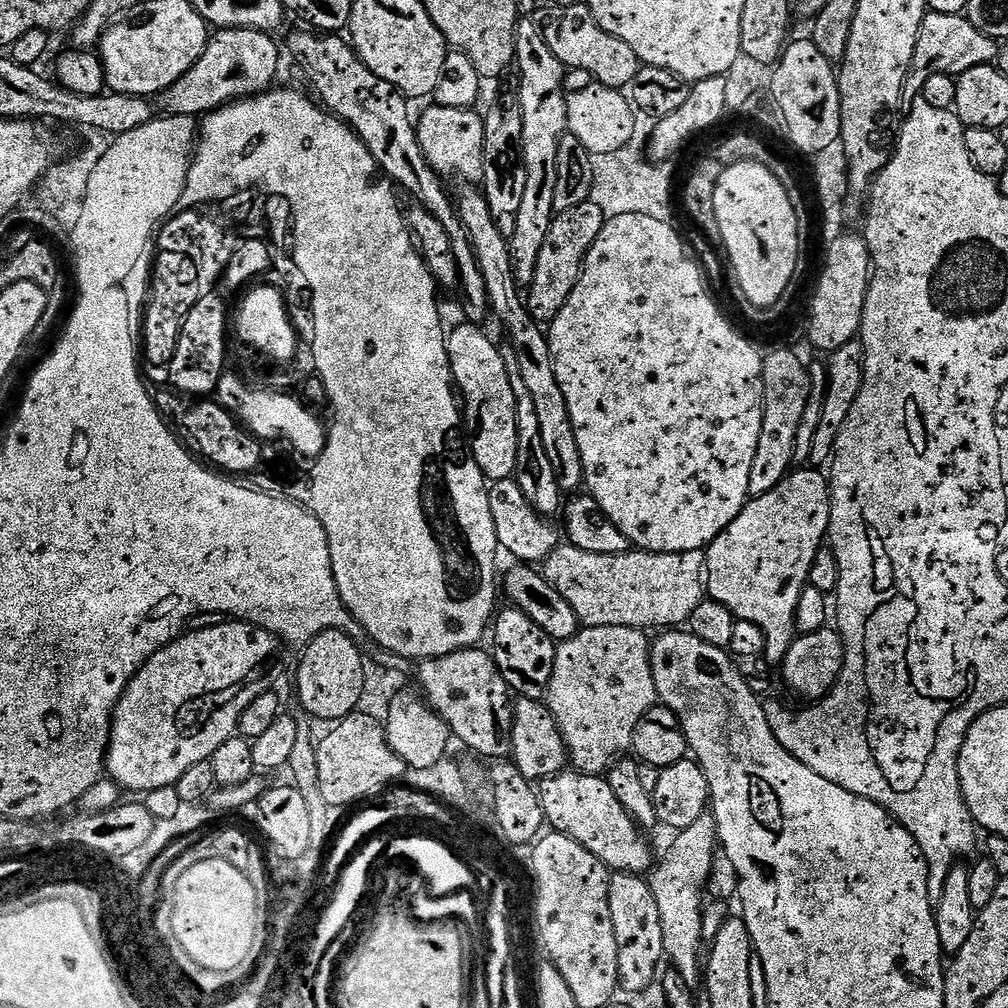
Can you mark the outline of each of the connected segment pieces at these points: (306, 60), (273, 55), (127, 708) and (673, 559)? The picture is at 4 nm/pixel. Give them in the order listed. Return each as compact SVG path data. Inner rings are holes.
M312 30L304 31L308 32L289 34L288 48L286 44L287 55L289 52L304 67L304 72L312 83L311 91L318 97L319 103L332 115L339 116L345 124L351 126L356 135L364 141L379 169L401 189L412 186L410 192L420 199L419 205L444 227L457 264L458 288L463 294L465 319L477 326L483 325L484 320L489 319L491 311L485 278L477 264L472 240L469 239L464 223L461 222L453 199L451 202L442 188L438 190L430 186L425 188L430 182L430 169L417 142L414 118L410 116L407 97L390 83L378 78L378 74L369 70L343 35L320 35Z
M222 28L208 37L208 45L198 62L174 86L160 93L158 100L169 116L203 117L226 104L246 100L267 92L277 83L276 71L280 68L282 48L272 41L267 32L253 28Z
M232 618L225 624L213 626L201 632L185 631L165 648L155 652L140 667L138 674L128 684L123 698L116 707L116 715L112 718L112 741L108 743L107 775L115 780L121 789L128 791L129 788L132 792L147 794L158 790L159 787L175 785L178 782L178 778L182 778L182 774L186 774L186 770L190 770L190 766L198 766L198 762L211 760L218 750L218 746L222 746L222 742L226 742L230 737L237 735L240 719L246 710L246 706L250 706L250 702L254 702L262 694L273 691L277 687L275 684L276 679L280 676L280 668L276 663L280 660L280 648L282 649L282 641L273 632L268 632L265 628L258 628L255 624L249 624L245 621Z
M569 542L561 543L543 561L542 573L574 608L584 628L626 626L672 630L689 623L695 608L706 600L706 556L699 552L587 553Z

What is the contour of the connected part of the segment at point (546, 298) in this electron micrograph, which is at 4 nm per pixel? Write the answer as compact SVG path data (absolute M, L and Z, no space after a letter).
M589 200L556 214L546 234L542 251L535 266L534 278L526 290L526 307L533 320L539 324L549 324L558 316L562 307L580 281L586 254L601 233L607 216L600 206Z

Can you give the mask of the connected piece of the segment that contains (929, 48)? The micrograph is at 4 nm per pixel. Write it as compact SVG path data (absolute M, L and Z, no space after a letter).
M929 11L920 27L914 58L908 67L908 77L904 79L904 100L915 101L923 93L926 82L934 78L934 74L958 78L974 66L992 64L999 57L1000 49L1001 45L997 41L978 31L963 15L951 16Z

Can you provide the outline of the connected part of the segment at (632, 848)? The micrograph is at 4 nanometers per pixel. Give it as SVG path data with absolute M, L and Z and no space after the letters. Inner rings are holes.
M565 770L539 781L538 791L544 819L555 831L576 840L616 874L644 874L653 867L652 848L645 833L632 815L618 802L604 776ZM644 835L644 836L643 836Z

